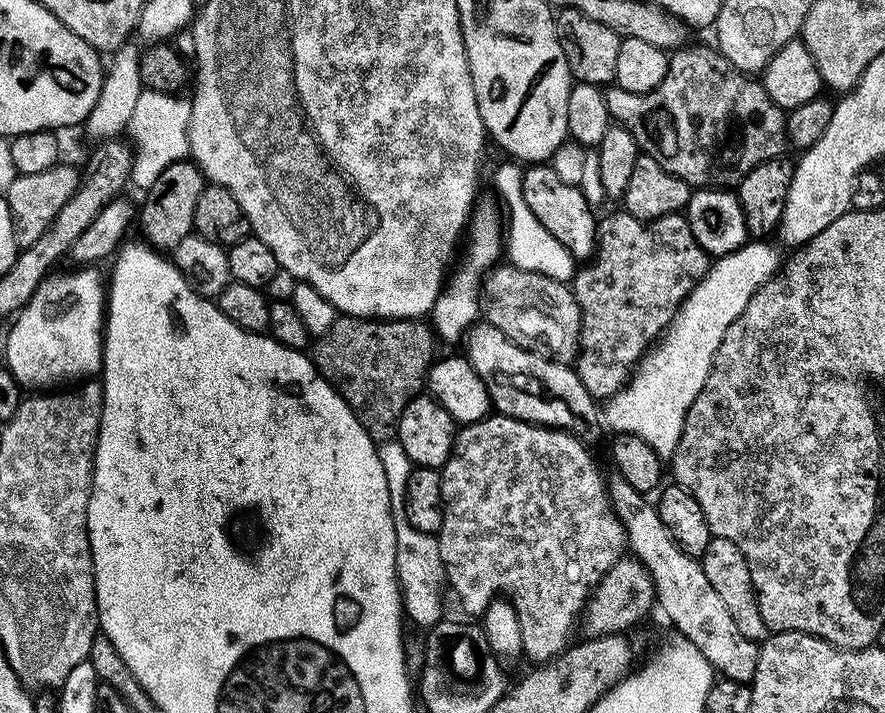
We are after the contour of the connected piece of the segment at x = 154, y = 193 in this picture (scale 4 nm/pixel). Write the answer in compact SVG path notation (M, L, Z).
M185 158L166 166L158 174L158 182L147 189L144 205L138 208L138 226L144 231L143 239L157 250L174 250L182 238L193 235L194 208L198 206L198 194L202 194L206 177L195 160Z

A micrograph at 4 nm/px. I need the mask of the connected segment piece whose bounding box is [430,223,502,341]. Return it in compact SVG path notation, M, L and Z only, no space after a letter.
M476 224L470 228L472 241L468 244L468 253L460 265L455 265L454 271L447 277L446 283L440 289L440 297L434 302L430 313L430 324L435 335L441 341L465 339L466 333L482 316L482 285L485 276L497 267L502 256L502 228L496 224Z

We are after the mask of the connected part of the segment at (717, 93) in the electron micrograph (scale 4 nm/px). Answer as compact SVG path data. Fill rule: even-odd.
M688 46L675 49L668 61L666 78L653 92L627 92L612 86L606 95L609 117L633 135L639 151L696 190L705 186L731 189L755 164L772 159L773 149L768 148L776 144L776 124L783 125L786 119L785 109L772 102L759 79L733 68L712 46L697 52L691 52Z

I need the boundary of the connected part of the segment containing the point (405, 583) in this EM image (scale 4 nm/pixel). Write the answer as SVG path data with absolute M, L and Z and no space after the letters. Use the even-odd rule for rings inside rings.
M406 514L392 516L395 522L395 566L399 578L401 605L408 617L423 630L429 630L443 619L440 596L444 591L446 573L441 558L439 539L416 531L410 526Z

